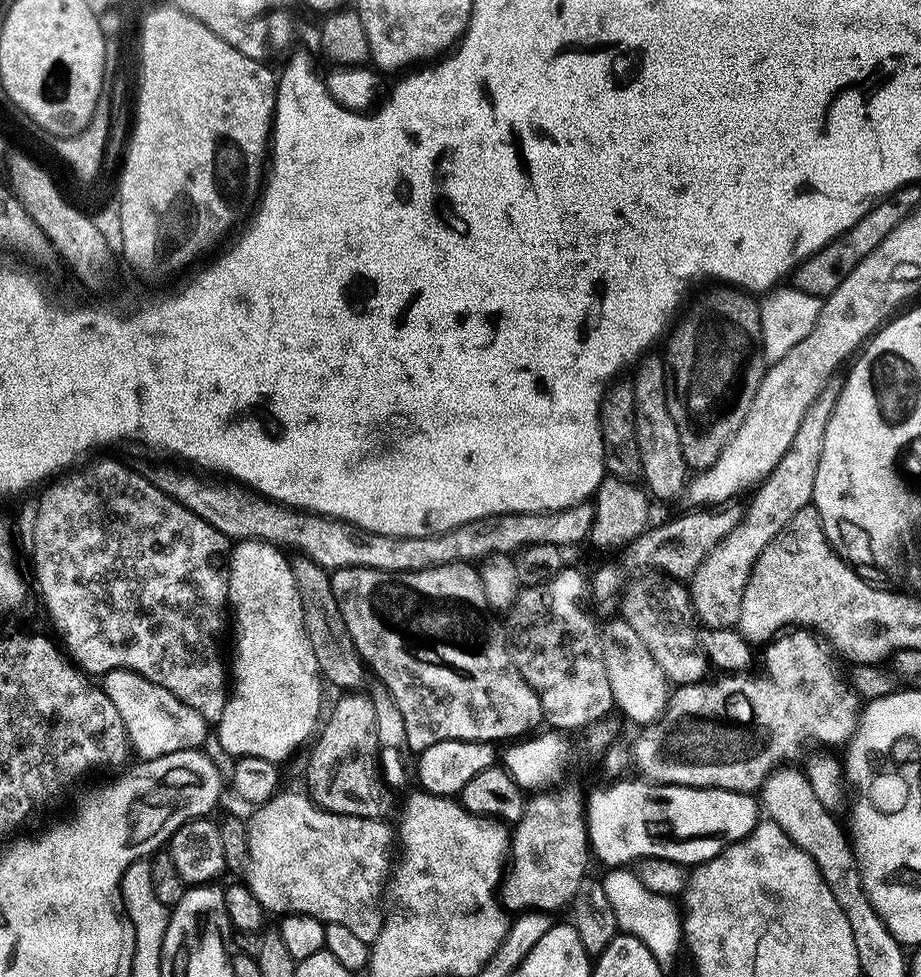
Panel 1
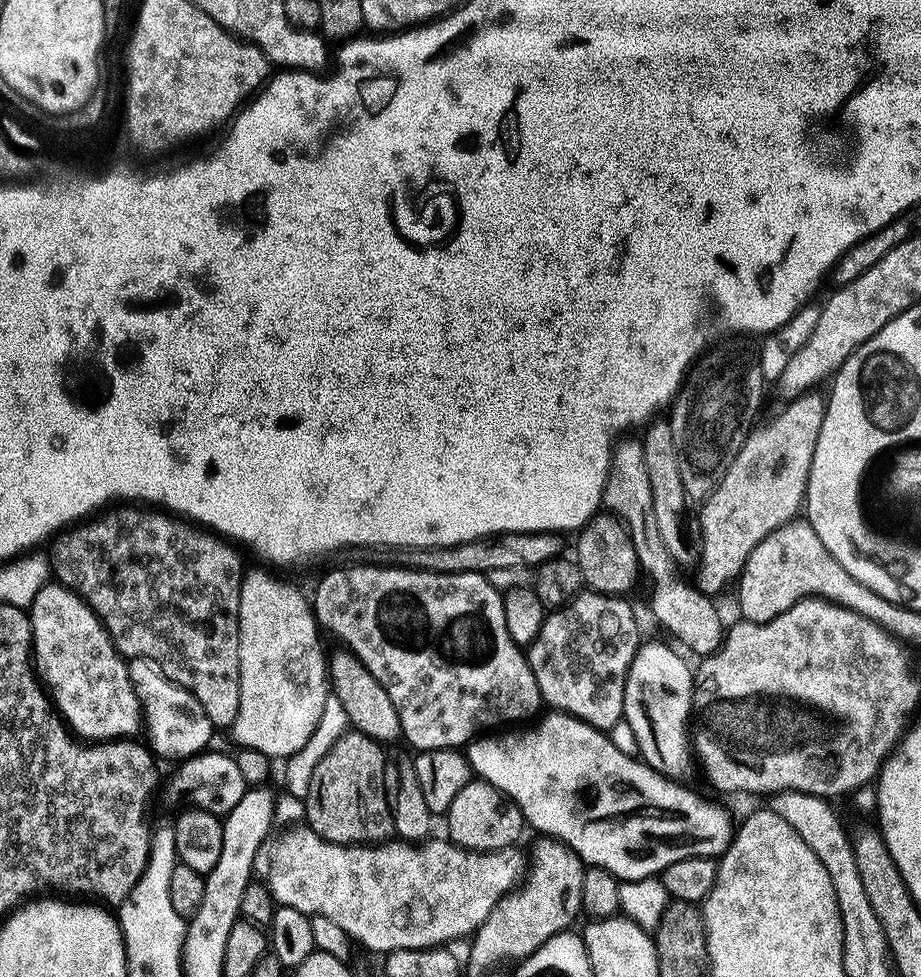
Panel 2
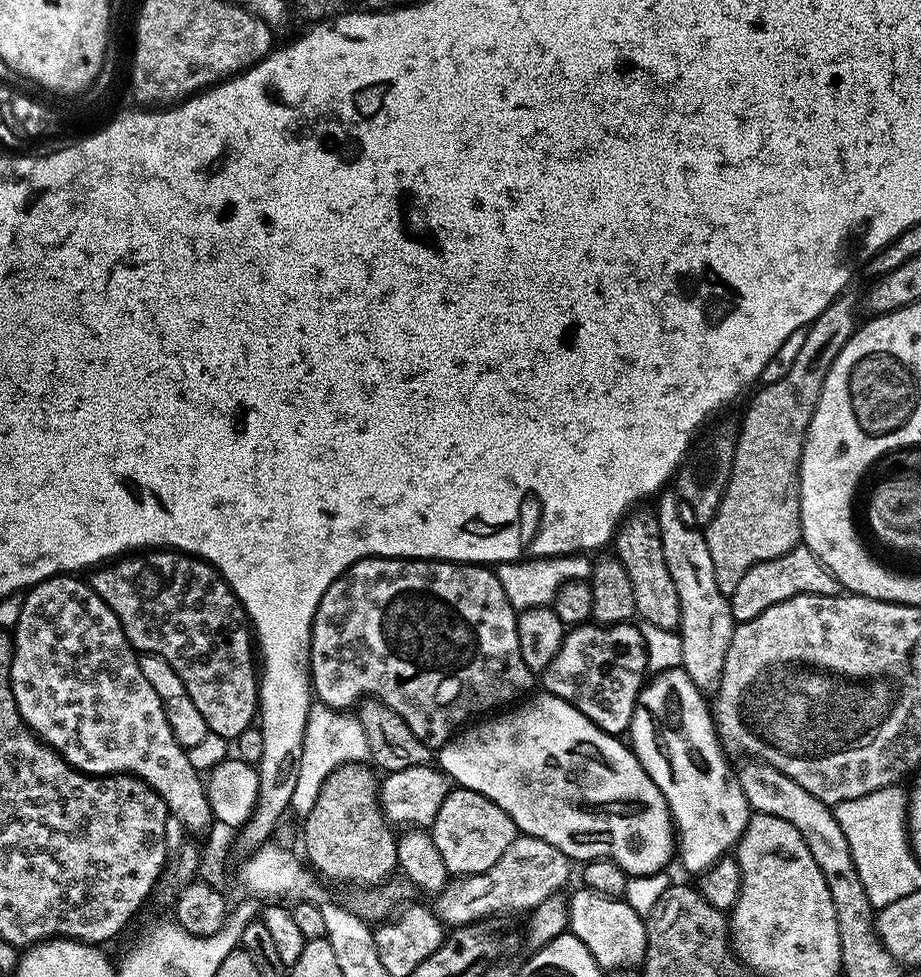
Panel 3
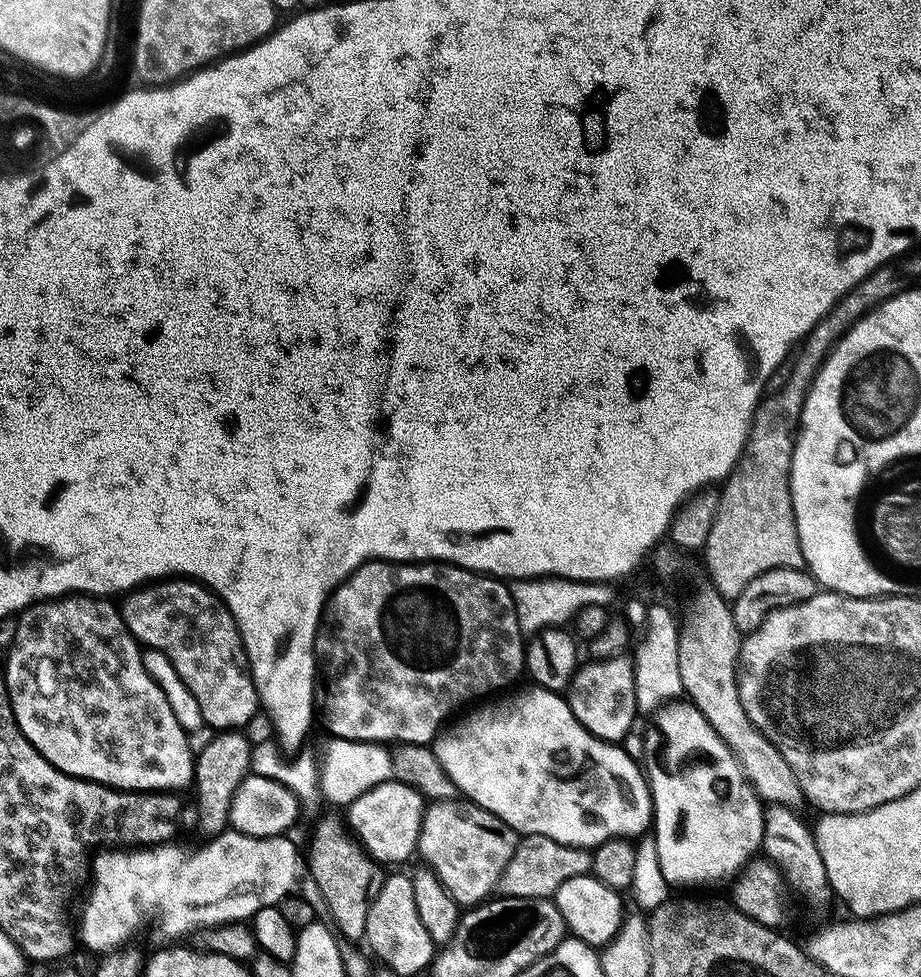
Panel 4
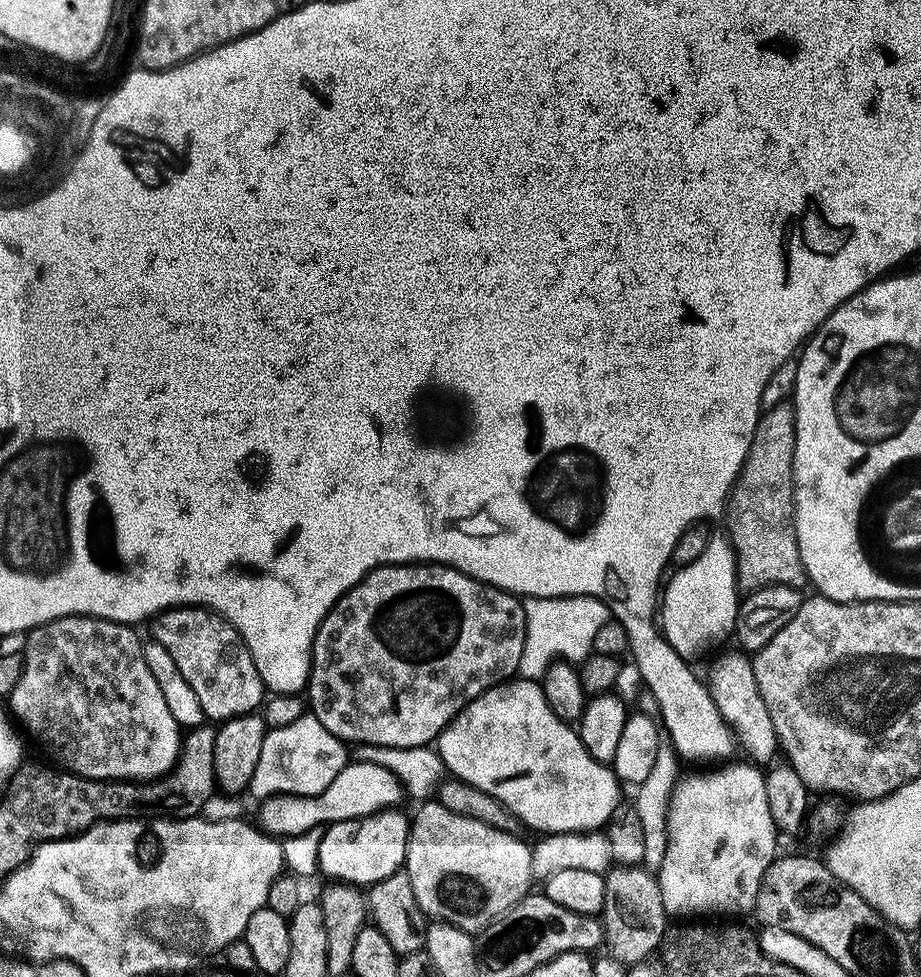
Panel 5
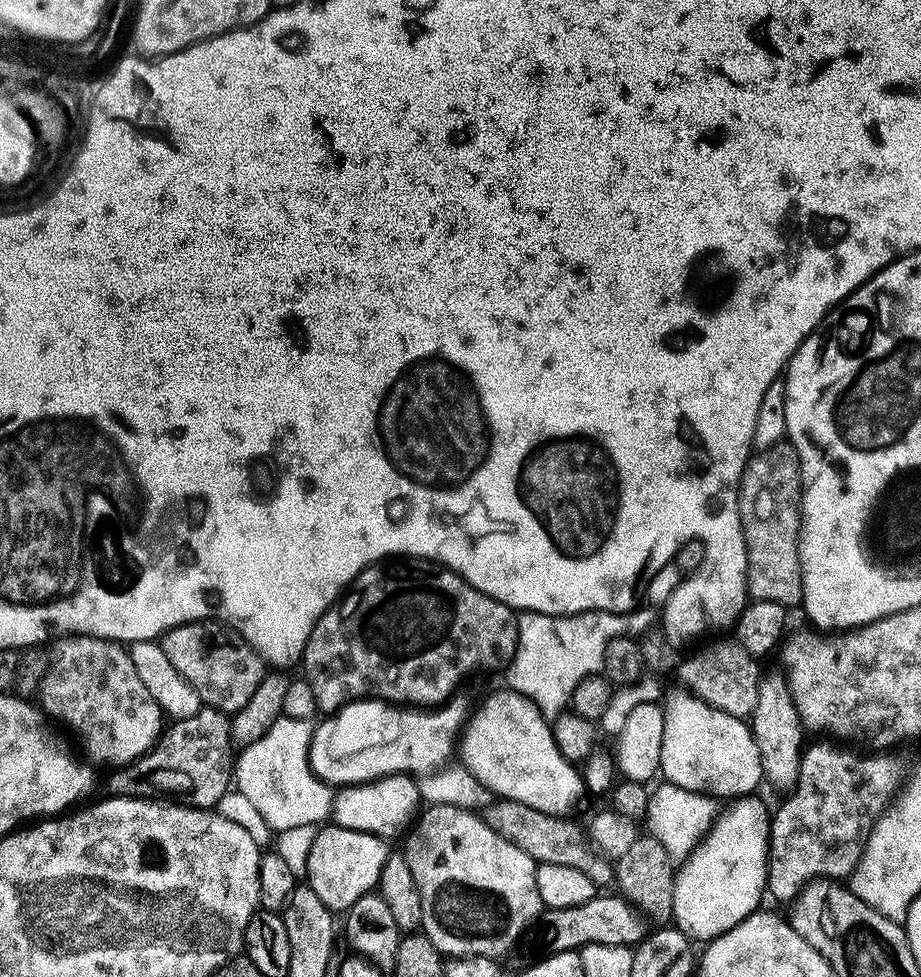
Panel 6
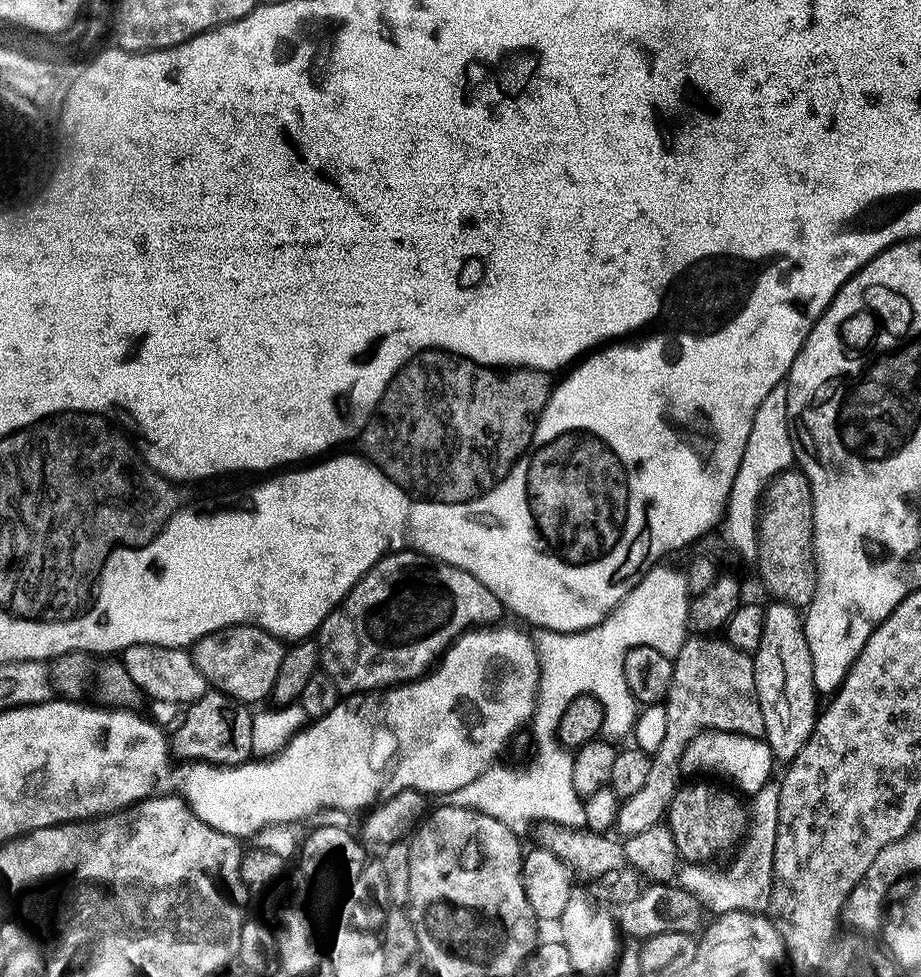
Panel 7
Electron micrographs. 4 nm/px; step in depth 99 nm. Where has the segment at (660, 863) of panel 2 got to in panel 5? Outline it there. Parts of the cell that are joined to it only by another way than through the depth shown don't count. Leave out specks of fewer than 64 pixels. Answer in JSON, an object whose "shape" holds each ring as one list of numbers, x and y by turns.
{"shape":[[516,678,484,692,440,735,438,753,455,779,490,794,490,798,498,798,525,829,540,832,536,834,598,832,607,829,613,814,622,806,619,777,609,765,599,764,593,758,573,725,564,724,556,717,546,702,543,687,535,680]]}

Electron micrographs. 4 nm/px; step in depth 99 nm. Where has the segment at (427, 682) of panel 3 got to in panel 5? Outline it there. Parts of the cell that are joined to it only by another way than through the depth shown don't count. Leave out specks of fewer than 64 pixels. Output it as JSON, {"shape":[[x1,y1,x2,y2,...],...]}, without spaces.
{"shape":[[398,564,386,568,376,568,365,580,358,586,354,586,345,594,338,603,336,603,330,611,328,617,322,622,320,629,316,631,314,638,314,646,312,647,312,675,308,677,308,687,306,689,306,700,310,705,311,715,318,718,318,722,322,722,322,726,326,726,326,730,330,730,330,734,334,734,334,738,343,740,345,745,352,744,369,744,372,750,377,748,427,748,435,745,439,741,440,735,445,732,452,721,469,708,476,699,484,692,497,688,500,684,507,684,519,673,522,666,522,650,526,650,526,610,524,609,524,600,519,596,513,596,511,592,503,592,501,588,495,588,489,584,483,584,480,580,470,578,466,574,462,574,457,568,448,568,445,564]]}

